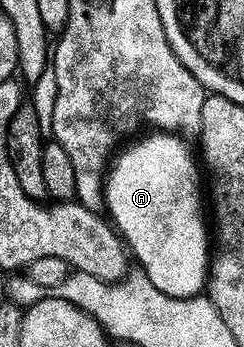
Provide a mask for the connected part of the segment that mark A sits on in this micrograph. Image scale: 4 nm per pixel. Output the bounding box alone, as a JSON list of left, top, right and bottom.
[103,131,210,299]

